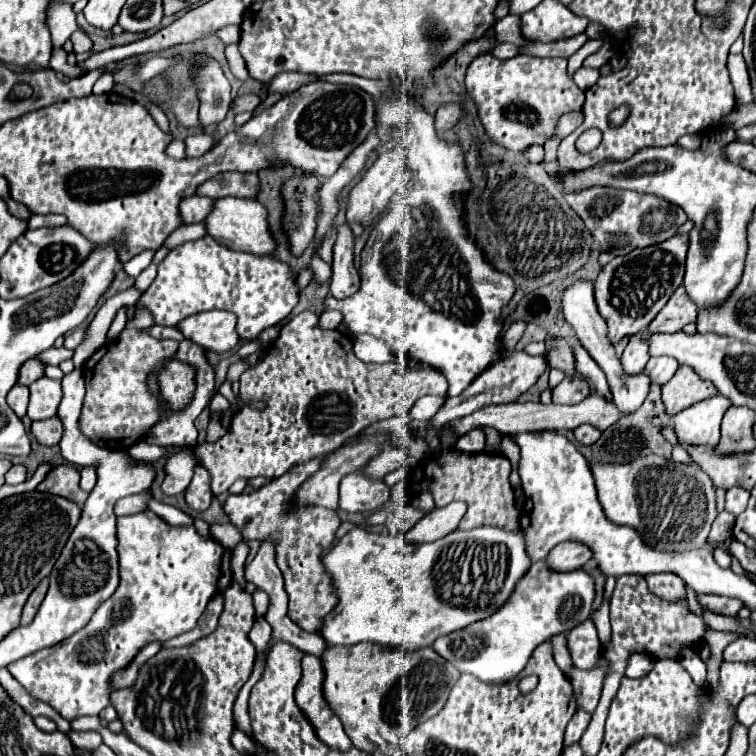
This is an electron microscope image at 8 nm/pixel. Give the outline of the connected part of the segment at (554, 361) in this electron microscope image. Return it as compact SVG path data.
M553 339L553 341L549 343L547 361L549 361L549 367L561 369L561 371L565 373L565 379L579 375L579 371L577 371L577 367L575 367L573 347L571 347L567 341L563 341L563 339Z

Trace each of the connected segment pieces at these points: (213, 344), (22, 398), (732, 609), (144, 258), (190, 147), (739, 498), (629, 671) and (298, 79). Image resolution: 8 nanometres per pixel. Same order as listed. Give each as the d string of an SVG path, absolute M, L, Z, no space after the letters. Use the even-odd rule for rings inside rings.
M205 311L179 321L177 329L185 335L185 339L191 339L209 351L225 353L239 341L235 323L237 317L229 311Z
M15 385L9 395L7 395L7 403L9 407L17 413L17 417L23 417L27 411L27 401L29 401L29 389L23 385Z
M697 595L697 601L701 605L709 605L709 609L713 609L713 613L725 613L729 617L735 617L737 611L743 607L743 603L739 599L719 597L719 595Z
M147 249L147 251L141 251L137 257L133 257L133 259L129 259L125 265L123 265L123 269L127 271L127 275L131 275L131 277L137 277L149 263L151 263L151 259L153 259L153 255L155 255L155 251L153 249Z
M191 135L185 139L185 155L187 157L201 157L203 153L207 153L211 147L213 147L215 139L209 137L209 135Z
M731 487L725 495L725 511L733 515L741 515L745 511L745 505L749 501L749 491L741 487Z
M633 653L628 661L626 667L626 675L631 678L639 678L645 673L649 673L649 669L655 665L655 660L649 658L646 654L643 653Z
M279 73L265 87L267 87L269 93L291 93L291 91L297 91L301 85L307 85L307 83L315 81L315 79L317 77L305 75L305 73Z

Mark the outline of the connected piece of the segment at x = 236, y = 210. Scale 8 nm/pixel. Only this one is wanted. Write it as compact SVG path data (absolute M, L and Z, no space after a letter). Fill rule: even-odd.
M219 197L213 201L209 217L205 217L205 229L213 235L219 245L231 247L235 251L247 251L257 255L267 255L273 251L275 243L267 229L267 211L255 199L237 199L237 197Z

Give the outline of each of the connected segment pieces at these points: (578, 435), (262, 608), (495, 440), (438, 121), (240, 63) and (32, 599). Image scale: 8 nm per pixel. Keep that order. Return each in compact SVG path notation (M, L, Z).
M579 425L573 433L575 433L575 439L583 445L593 445L601 437L601 431L593 425Z
M255 589L253 593L253 603L255 603L255 611L257 615L265 615L267 613L267 607L269 607L269 595L263 591L263 589Z
M483 427L482 430L485 435L487 435L487 447L485 447L485 451L501 453L501 451L499 451L499 437L501 437L501 435L491 427Z
M451 103L449 107L441 105L437 109L437 113L435 113L435 129L437 129L437 133L451 129L459 121L459 117L461 117L459 105L455 105L455 103Z
M231 43L225 47L225 55L227 55L227 61L229 61L229 67L233 71L233 75L241 81L245 81L249 77L249 71L247 71L247 65L245 65L245 59L241 59L241 53L239 53L239 43Z
M43 579L37 589L29 595L27 603L25 603L25 609L23 609L23 617L21 617L21 625L29 625L33 621L33 617L37 615L43 599L45 599L45 593L47 593L47 585L49 585L49 579Z

